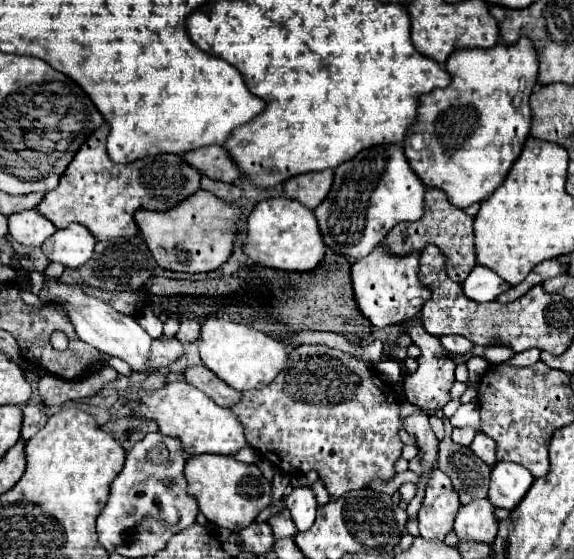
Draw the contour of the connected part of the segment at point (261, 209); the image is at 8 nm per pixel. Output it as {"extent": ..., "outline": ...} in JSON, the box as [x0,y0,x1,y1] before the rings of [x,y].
{"extent":[243,197,327,271],"outline":[[[275,197],[257,203],[247,219],[247,243],[243,251],[263,267],[281,271],[311,271],[325,257],[325,247],[327,245],[321,241],[321,231],[317,229],[313,211],[289,197]]]}

